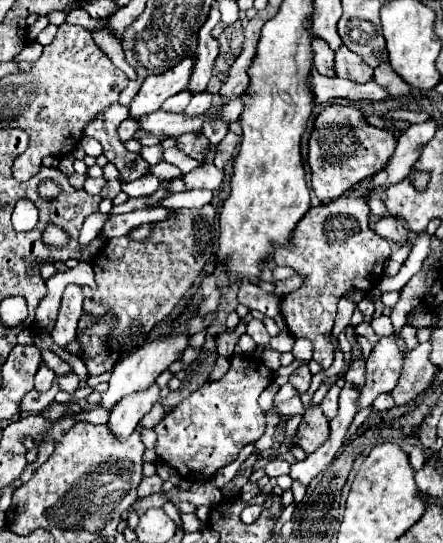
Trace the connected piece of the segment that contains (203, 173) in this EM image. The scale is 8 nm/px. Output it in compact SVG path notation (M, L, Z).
M206 163L184 175L184 185L186 189L218 189L224 179L224 171L216 169L214 163Z

